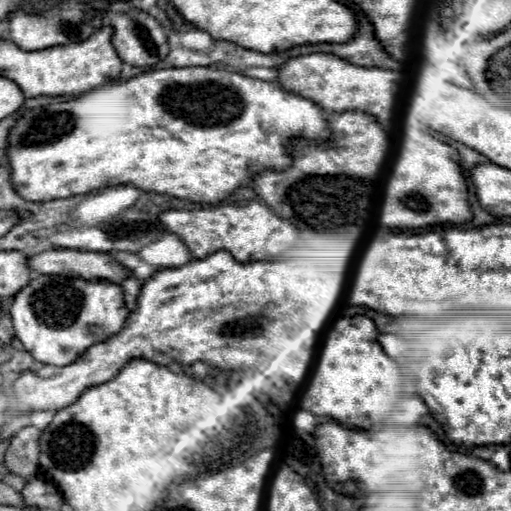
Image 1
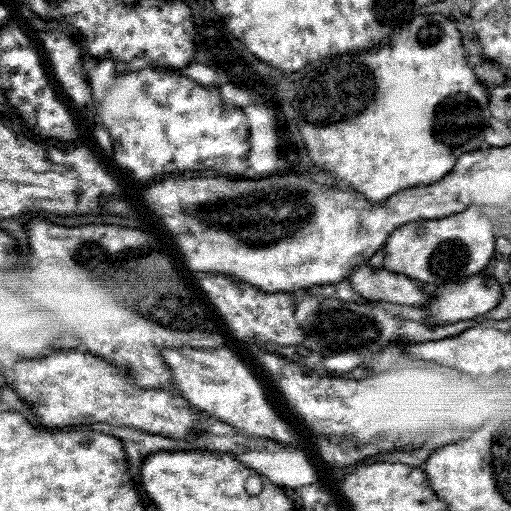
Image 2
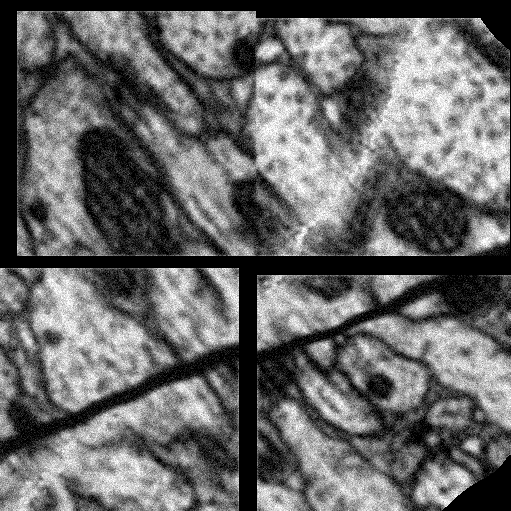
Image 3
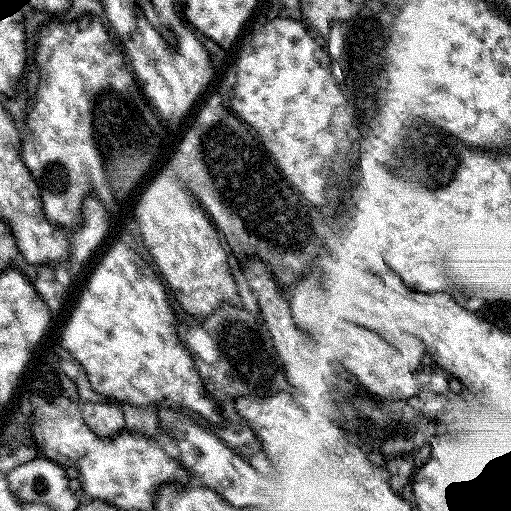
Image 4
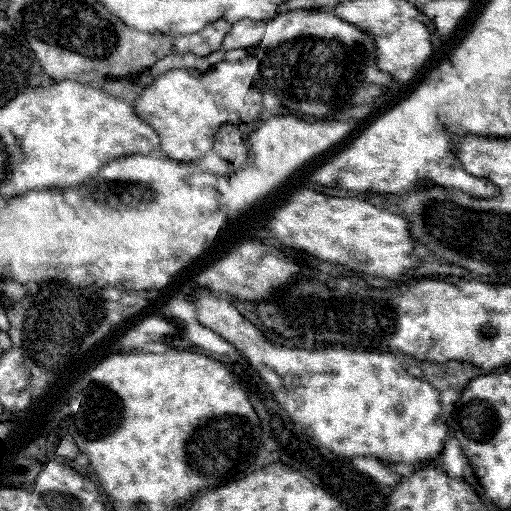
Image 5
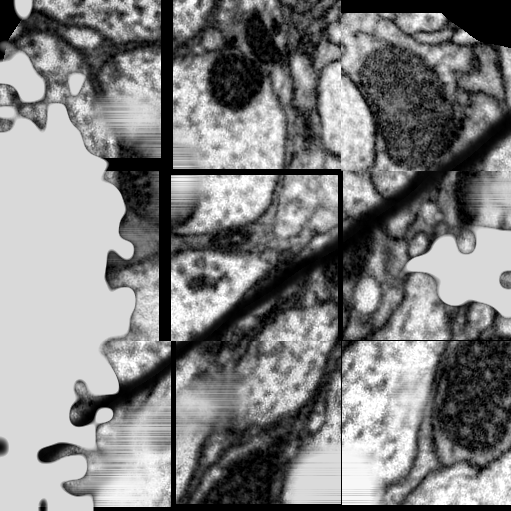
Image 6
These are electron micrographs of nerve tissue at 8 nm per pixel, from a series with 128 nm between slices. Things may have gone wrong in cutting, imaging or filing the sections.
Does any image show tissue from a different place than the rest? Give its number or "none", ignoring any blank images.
none

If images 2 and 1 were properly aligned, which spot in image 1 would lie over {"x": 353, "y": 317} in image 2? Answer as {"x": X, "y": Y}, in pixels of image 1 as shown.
{"x": 131, "y": 240}

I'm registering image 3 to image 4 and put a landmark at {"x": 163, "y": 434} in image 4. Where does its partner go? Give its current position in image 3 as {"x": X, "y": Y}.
{"x": 156, "y": 435}

